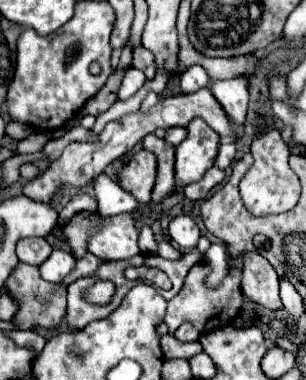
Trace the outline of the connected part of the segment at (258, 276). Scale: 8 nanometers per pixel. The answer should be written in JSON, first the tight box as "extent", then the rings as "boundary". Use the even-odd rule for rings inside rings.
{"extent":[242,253,282,311],"boundary":[[[246,253],[244,255],[244,271],[242,271],[242,293],[266,307],[268,311],[280,311],[282,301],[278,293],[278,275],[274,267],[258,253]]]}

